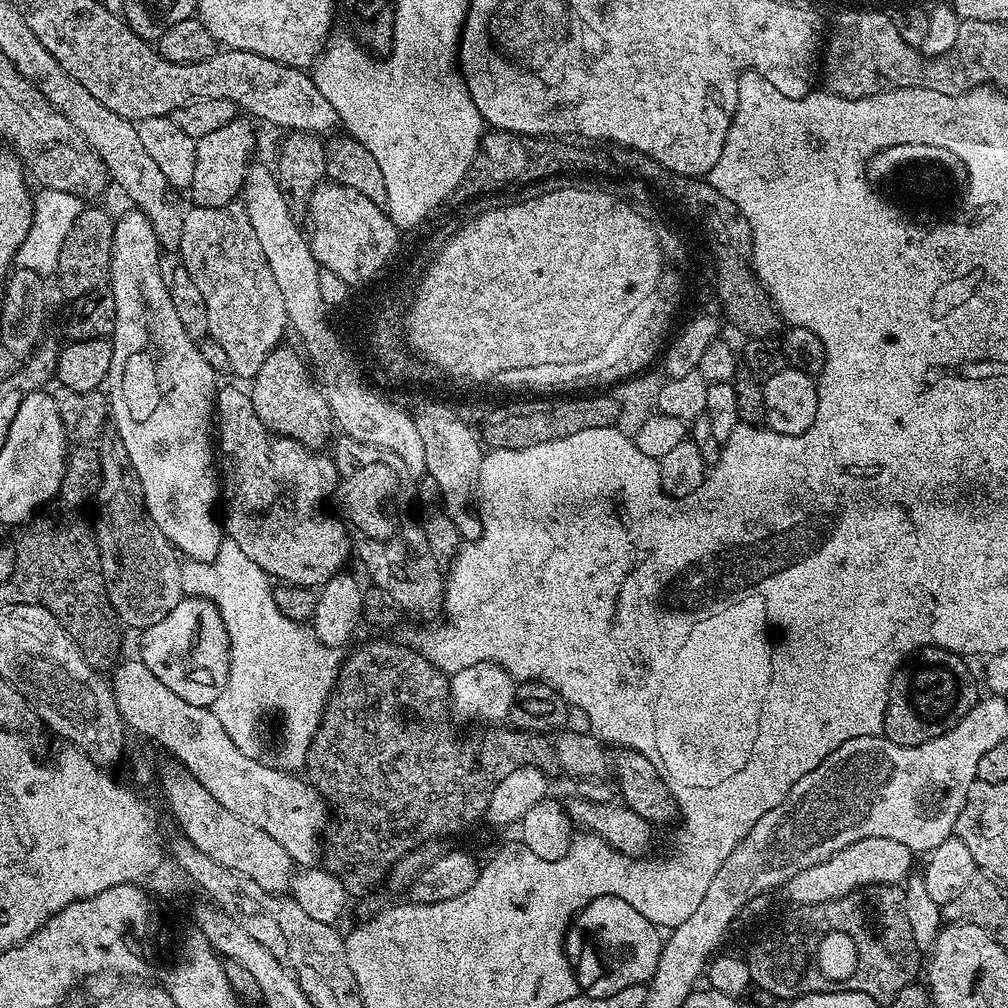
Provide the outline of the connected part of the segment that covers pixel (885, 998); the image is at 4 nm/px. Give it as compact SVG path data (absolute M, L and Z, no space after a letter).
M872 884L868 888L859 888L857 892L840 899L840 908L828 908L828 912L856 912L856 916L852 916L852 924L840 924L840 928L848 928L848 934L850 938L854 938L854 946L858 950L858 970L854 970L854 974L846 981L847 991L866 994L884 1006L904 986L915 981L919 977L919 972L921 975L922 950L914 942L910 921L906 919L906 898L901 885Z

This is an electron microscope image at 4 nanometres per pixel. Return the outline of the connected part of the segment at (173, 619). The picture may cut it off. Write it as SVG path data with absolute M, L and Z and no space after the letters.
M185 595L178 606L174 606L174 610L162 618L162 622L154 622L154 626L143 629L141 636L144 637L140 640L138 659L146 666L146 670L150 670L150 674L154 674L154 678L158 678L158 682L164 683L169 690L174 690L178 698L193 706L211 708L212 703L222 694L230 670L226 626L222 622L222 614L218 614L212 601L203 600L201 596Z

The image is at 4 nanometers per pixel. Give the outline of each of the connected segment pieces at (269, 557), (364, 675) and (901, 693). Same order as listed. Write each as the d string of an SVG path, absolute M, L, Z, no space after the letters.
M221 387L216 393L216 406L214 409L214 420L218 425L218 468L222 473L222 491L227 495L228 506L228 528L232 531L232 536L241 542L242 554L250 558L262 569L273 581L283 582L285 585L297 584L299 588L319 589L330 578L334 578L345 567L344 564L350 560L350 550L347 545L342 546L342 534L339 528L342 528L341 519L330 513L324 512L324 503L333 499L336 486L340 483L342 477L340 471L336 468L335 459L331 455L320 456L319 451L308 448L305 444L299 444L297 440L292 440L288 436L277 436L268 431L267 426L258 418L254 410L254 402L247 391L240 388Z
M368 640L365 644L358 645L349 656L343 657L340 673L336 675L336 686L328 696L328 703L320 716L320 725L316 727L316 733L308 747L303 771L308 783L316 787L316 793L324 799L334 817L327 833L328 841L325 844L323 841L322 844L322 867L324 871L336 876L338 882L342 882L349 897L364 896L367 892L374 891L379 884L383 885L392 867L416 848L424 848L427 840L453 835L469 827L464 816L460 816L458 826L456 824L456 739L450 723L448 682L449 677L434 667L417 649L415 652L396 640Z
M934 647L920 649L911 659L901 664L896 669L888 691L883 735L893 740L895 744L918 746L930 738L941 736L943 732L955 726L972 709L978 699L976 680L972 677L971 670L964 664L967 664L965 657Z

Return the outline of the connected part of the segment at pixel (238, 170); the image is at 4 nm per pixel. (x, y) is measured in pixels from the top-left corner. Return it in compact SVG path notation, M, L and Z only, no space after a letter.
M237 118L196 141L197 160L194 162L194 176L190 187L191 203L195 207L225 208L241 195L244 178L256 151L258 132L257 129L252 129L251 123L253 124L251 119Z

